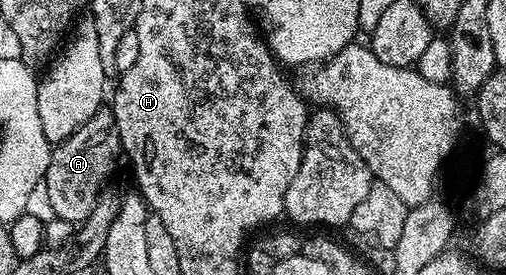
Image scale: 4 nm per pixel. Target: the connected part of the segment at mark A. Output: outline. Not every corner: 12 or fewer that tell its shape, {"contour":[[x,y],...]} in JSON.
{"contour":[[102,108],[53,146],[55,218],[86,222],[123,151]]}

